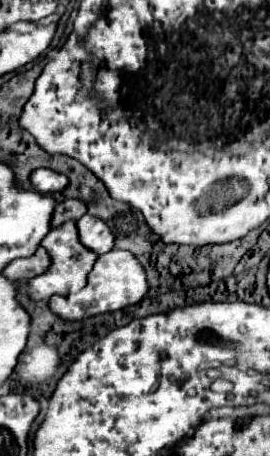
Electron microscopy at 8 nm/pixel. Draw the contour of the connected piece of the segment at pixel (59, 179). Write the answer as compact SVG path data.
M41 169L31 175L31 183L41 193L55 193L55 191L63 191L69 185L69 177L55 173L53 169Z

